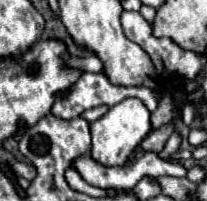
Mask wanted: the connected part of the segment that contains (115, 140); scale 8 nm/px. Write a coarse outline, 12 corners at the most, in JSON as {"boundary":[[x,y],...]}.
{"boundary":[[137,98],[91,122],[91,158],[121,166],[151,132]]}

